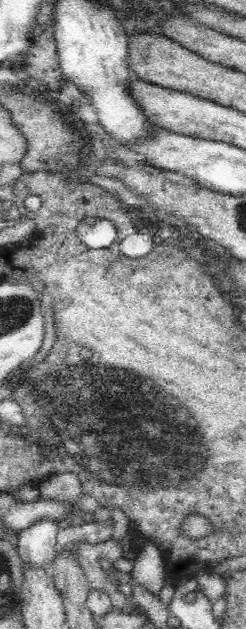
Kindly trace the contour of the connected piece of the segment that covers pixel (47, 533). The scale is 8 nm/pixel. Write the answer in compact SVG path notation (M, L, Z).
M43 520L21 530L18 540L18 554L31 567L43 567L51 573L51 563L56 560L57 524Z

